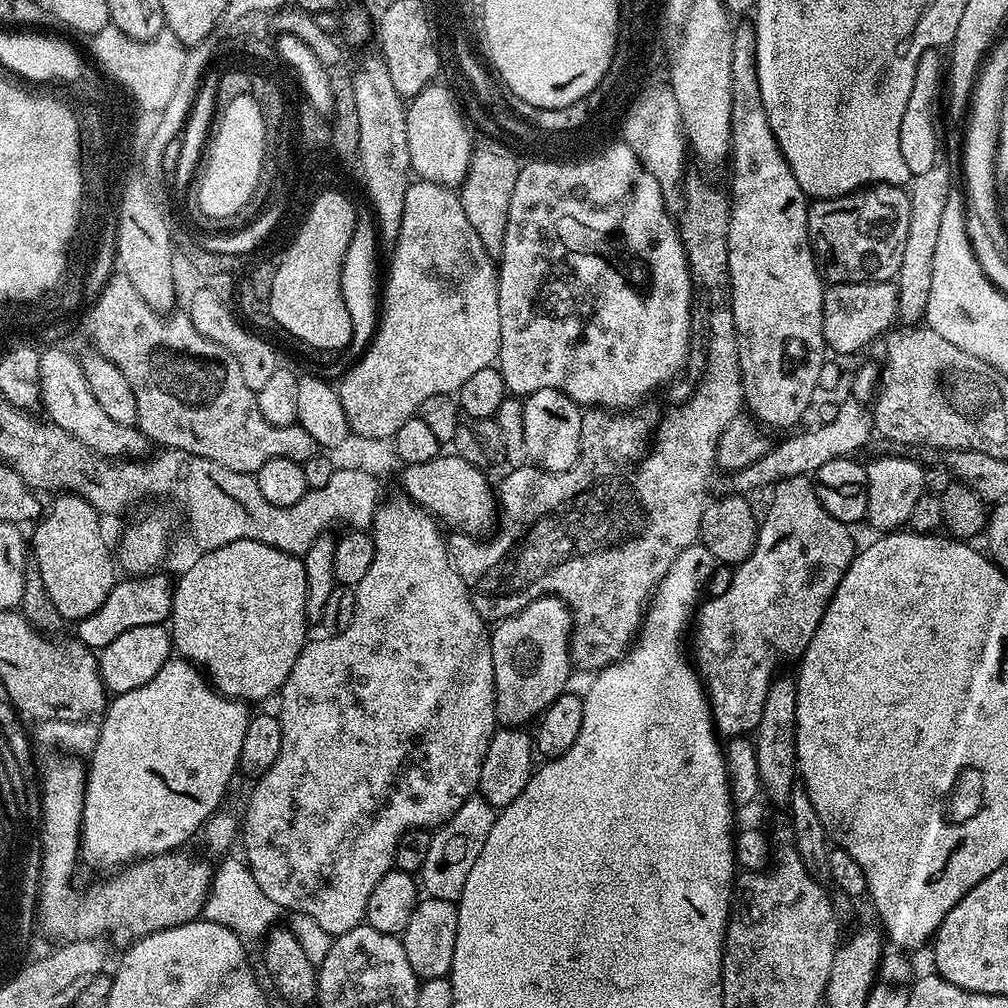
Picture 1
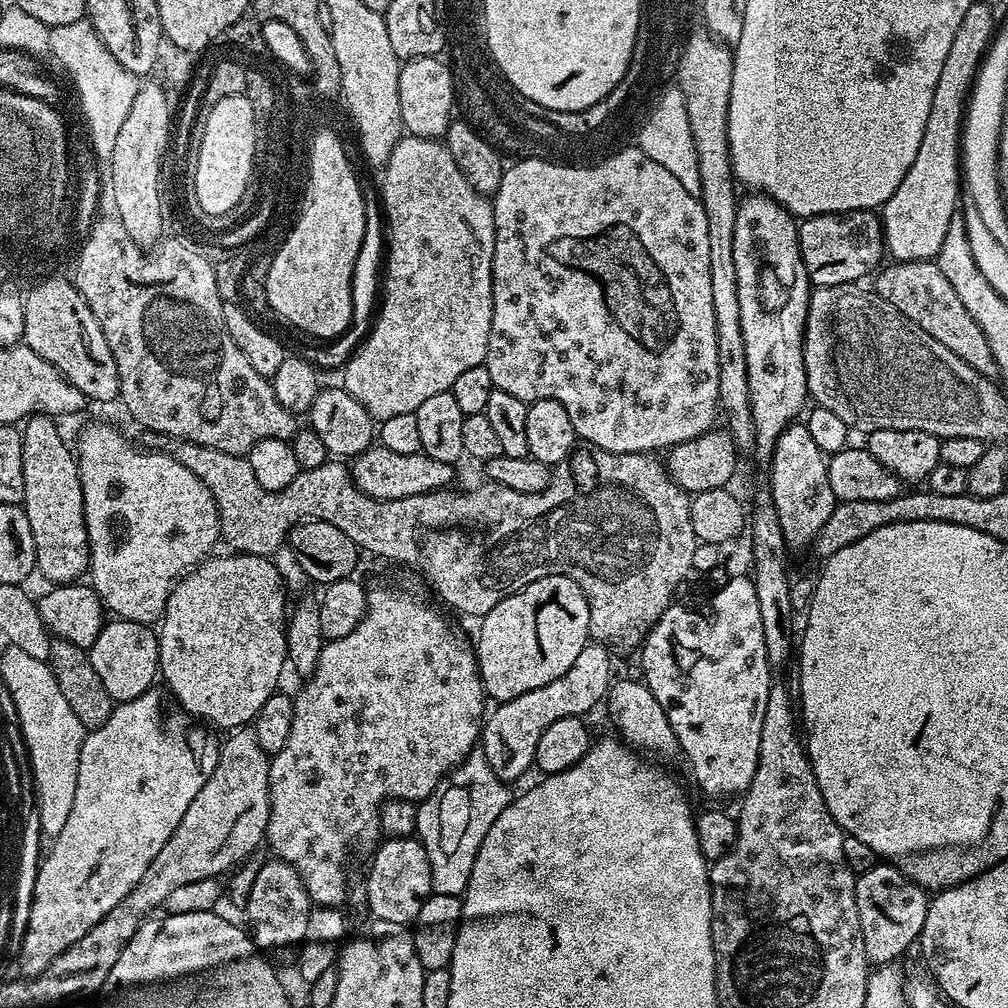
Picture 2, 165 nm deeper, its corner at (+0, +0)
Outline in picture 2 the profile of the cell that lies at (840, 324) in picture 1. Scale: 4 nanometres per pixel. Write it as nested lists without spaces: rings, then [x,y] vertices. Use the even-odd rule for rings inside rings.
[[[903,260],[889,265],[889,268],[881,267],[875,273],[875,295],[890,302],[890,306],[894,306],[906,318],[910,318],[910,322],[926,330],[926,334],[938,338],[942,346],[954,350],[954,354],[958,354],[962,362],[974,366],[974,370],[984,376],[995,377],[998,372],[996,359],[986,342],[986,334],[982,334],[982,326],[978,326],[974,318],[970,318],[966,306],[962,306],[958,294],[954,294],[954,286],[950,286],[940,267],[932,260]]]

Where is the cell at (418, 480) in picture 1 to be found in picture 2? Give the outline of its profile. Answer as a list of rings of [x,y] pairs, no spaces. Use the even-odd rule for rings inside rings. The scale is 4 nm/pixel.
[[[379,446],[367,448],[363,454],[351,461],[352,481],[370,498],[375,500],[393,500],[394,498],[410,498],[414,494],[444,490],[452,480],[453,465],[437,462],[418,451],[414,454],[394,454],[394,450],[386,450]]]

